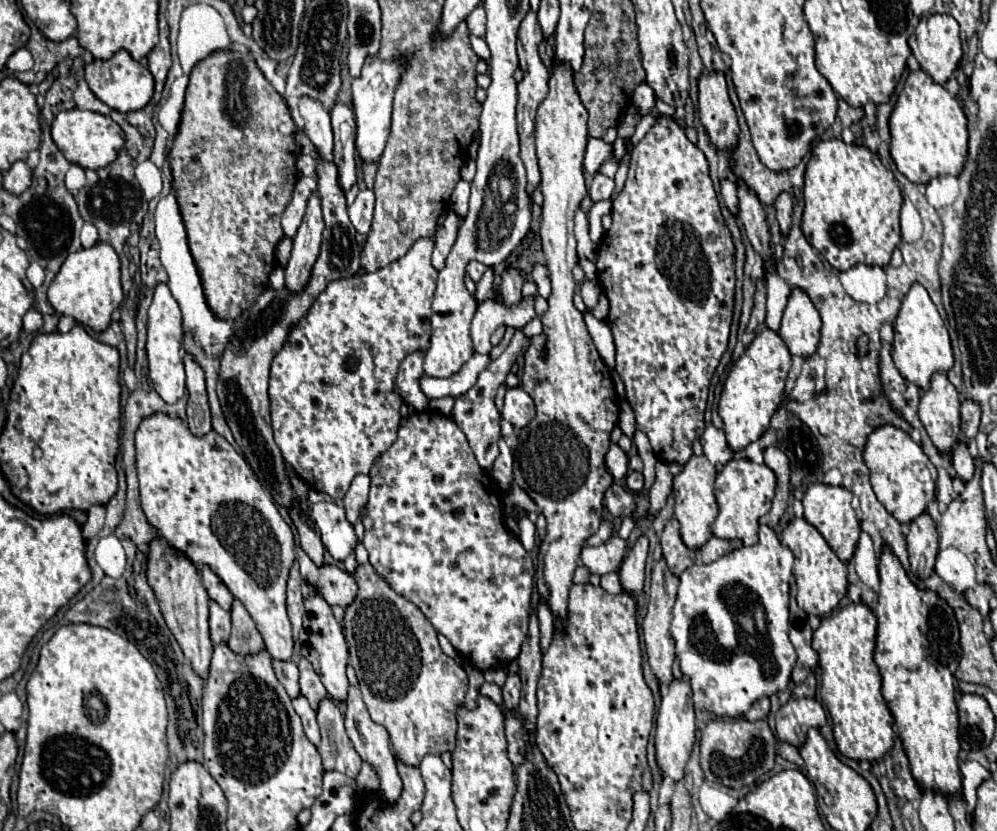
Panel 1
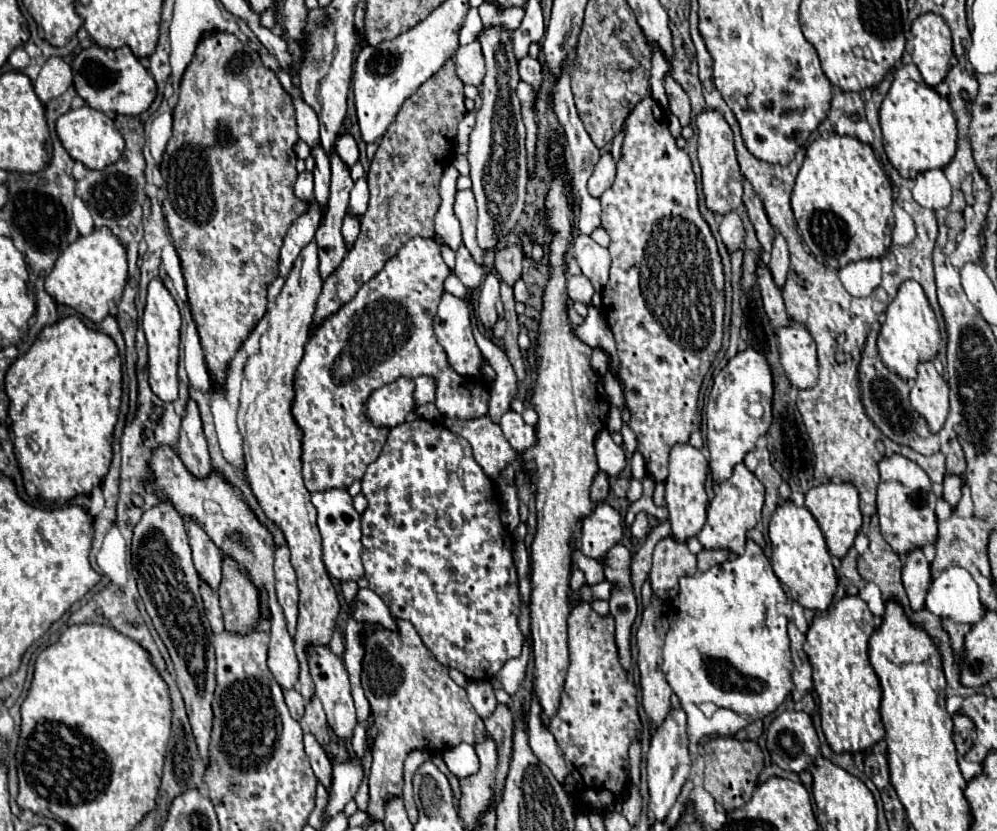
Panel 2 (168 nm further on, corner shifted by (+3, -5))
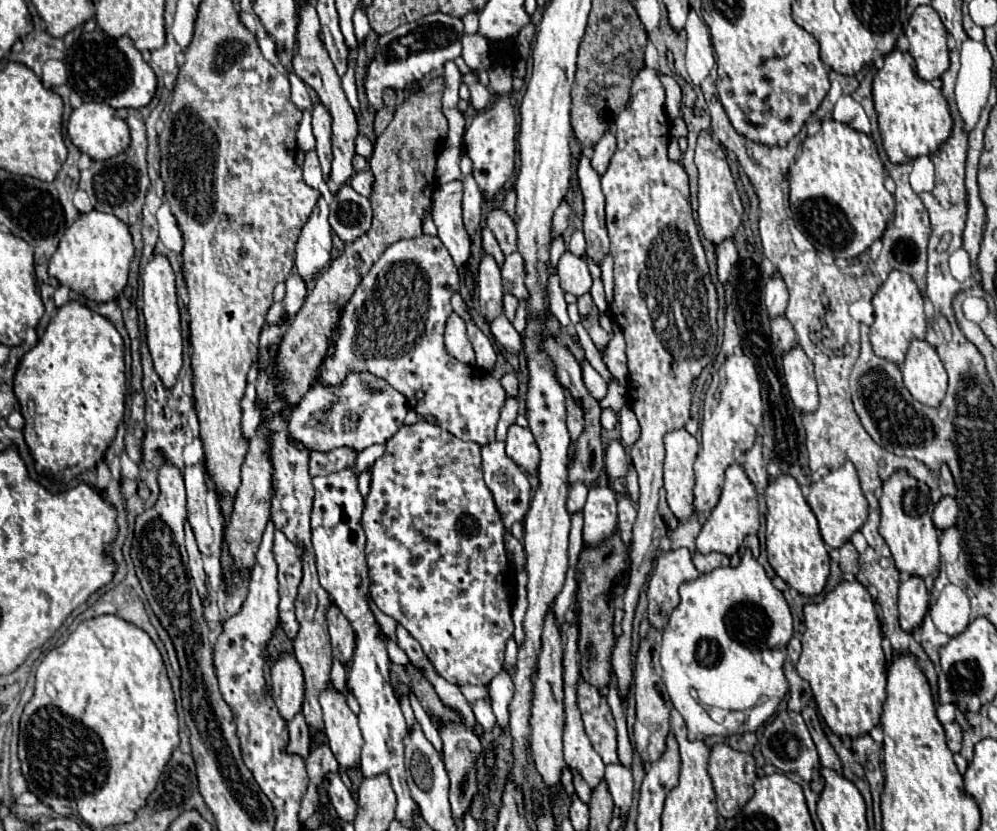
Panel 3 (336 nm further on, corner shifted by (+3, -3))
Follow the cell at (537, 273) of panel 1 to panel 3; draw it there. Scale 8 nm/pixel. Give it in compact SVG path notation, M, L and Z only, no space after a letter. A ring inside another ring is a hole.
M561 203L557 207L557 211L553 213L553 221L551 221L551 241L557 239L567 229L567 215L569 215L569 207L567 207L567 203Z

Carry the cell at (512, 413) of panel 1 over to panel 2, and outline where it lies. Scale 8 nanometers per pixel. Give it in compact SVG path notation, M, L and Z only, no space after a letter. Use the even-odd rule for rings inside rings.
M507 411L501 419L501 429L503 429L503 435L505 439L509 441L509 445L517 451L517 453L523 453L525 449L533 447L537 437L535 437L535 429L531 425L527 425L523 421L523 417L515 411Z

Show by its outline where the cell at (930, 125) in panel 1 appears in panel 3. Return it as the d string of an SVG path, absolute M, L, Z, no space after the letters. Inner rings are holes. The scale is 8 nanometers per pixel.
M893 49L881 71L873 79L873 103L879 119L879 131L883 149L891 163L909 163L921 155L933 155L939 151L953 131L953 115L941 89L935 89L929 81L919 79L915 63L909 53Z

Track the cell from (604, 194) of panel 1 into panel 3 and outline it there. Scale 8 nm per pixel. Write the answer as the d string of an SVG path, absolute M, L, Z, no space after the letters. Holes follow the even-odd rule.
M607 131L607 133L603 135L603 139L595 145L593 157L591 157L591 165L593 165L593 169L595 169L599 175L603 175L603 173L607 171L613 153L615 153L615 135L613 135L611 131Z

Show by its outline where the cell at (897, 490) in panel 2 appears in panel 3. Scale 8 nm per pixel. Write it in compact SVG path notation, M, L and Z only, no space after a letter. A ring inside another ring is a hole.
M897 469L893 471L893 475L883 483L883 495L879 499L879 505L881 505L881 525L879 525L879 533L881 537L885 539L885 543L889 545L891 549L891 555L895 559L895 567L901 571L901 573L907 573L907 575L919 575L919 577L933 577L937 575L939 571L939 537L937 537L937 529L935 529L935 523L931 519L933 515L933 501L929 501L929 487L925 481L919 481L915 479L913 475L909 475L907 469Z

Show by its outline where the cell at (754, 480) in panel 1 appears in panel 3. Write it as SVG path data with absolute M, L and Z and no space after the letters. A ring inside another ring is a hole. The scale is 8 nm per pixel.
M733 463L725 471L725 483L723 483L721 497L719 497L715 509L711 511L711 515L707 517L701 533L697 535L697 551L699 553L719 551L719 553L725 553L725 555L731 557L733 553L737 553L743 539L747 535L755 535L757 529L759 529L757 489L751 483L751 479L745 475L743 467L739 463Z

